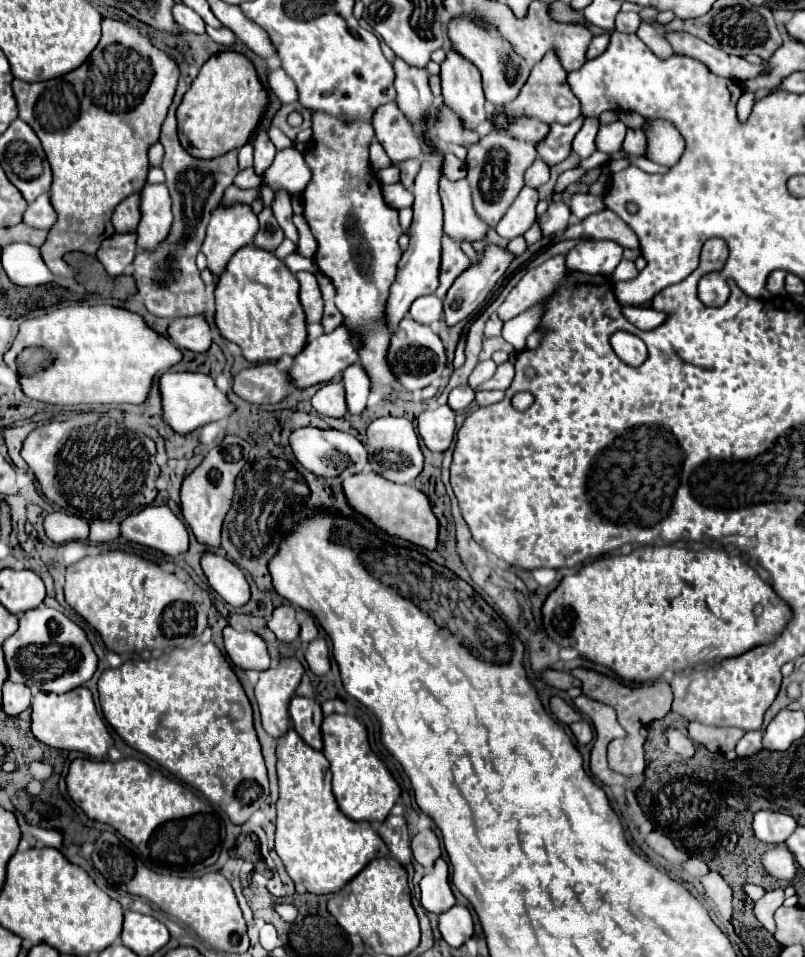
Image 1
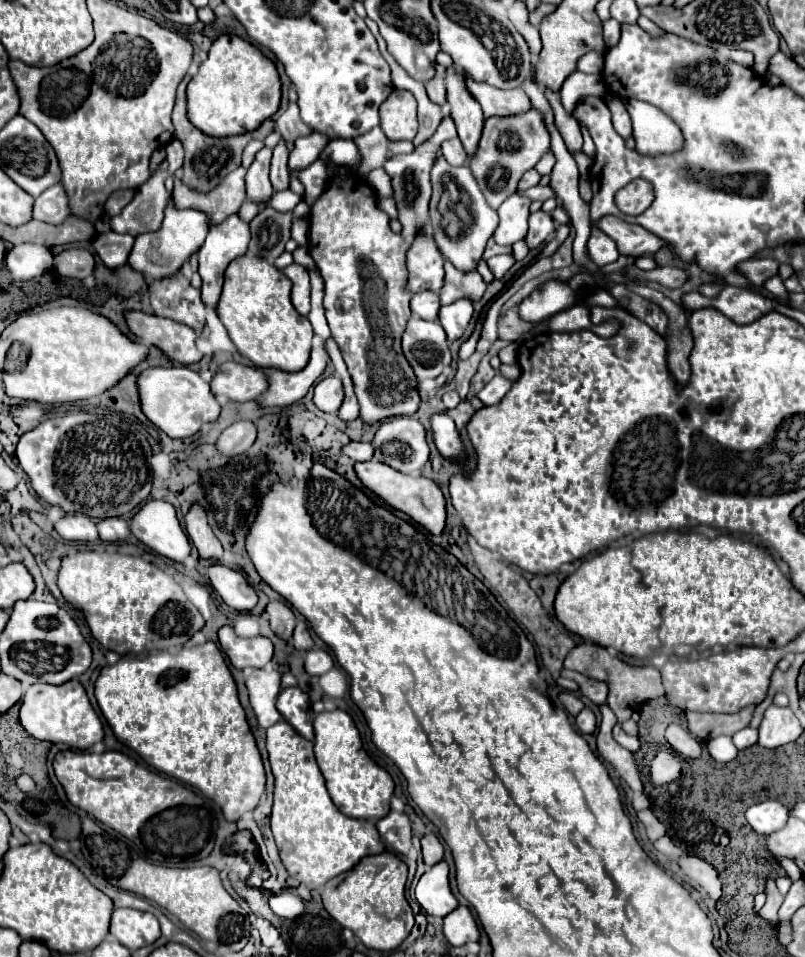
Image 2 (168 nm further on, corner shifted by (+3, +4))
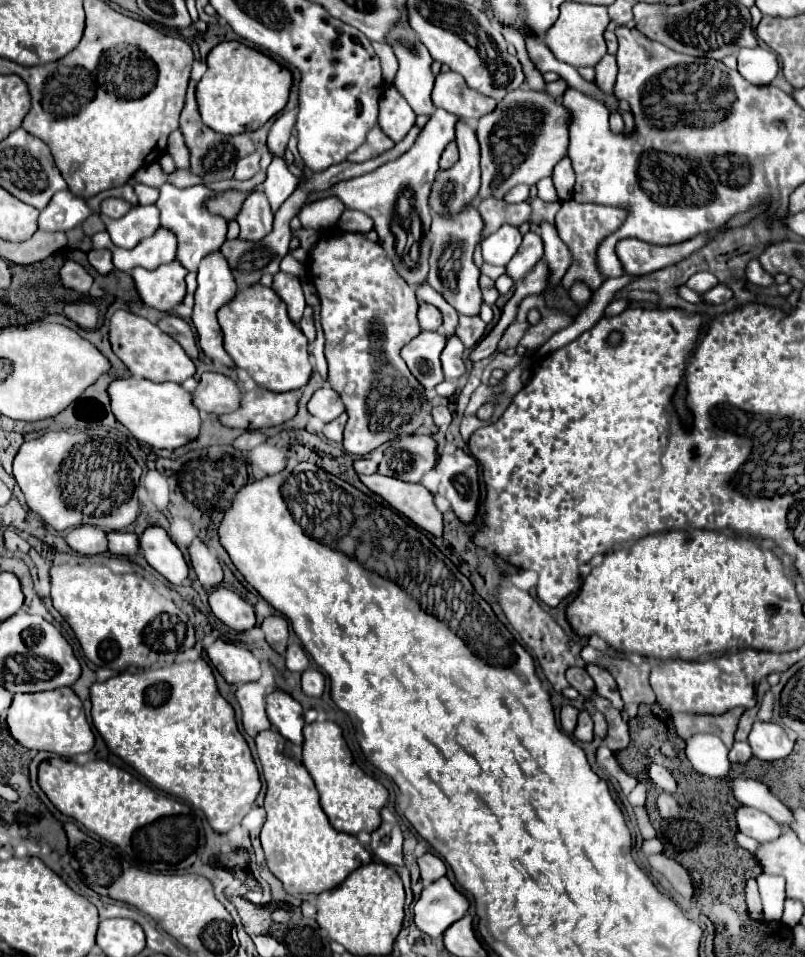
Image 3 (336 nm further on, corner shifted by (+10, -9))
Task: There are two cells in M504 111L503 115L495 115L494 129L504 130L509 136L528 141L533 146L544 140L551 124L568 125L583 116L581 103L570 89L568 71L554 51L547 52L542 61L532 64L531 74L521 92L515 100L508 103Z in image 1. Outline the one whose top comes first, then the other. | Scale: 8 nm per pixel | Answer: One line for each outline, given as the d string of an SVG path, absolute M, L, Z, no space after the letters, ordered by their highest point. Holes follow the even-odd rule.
M547 52L542 61L532 64L531 74L516 99L508 103L504 109L505 113L514 116L532 117L534 120L543 121L547 125L560 123L568 125L582 117L582 107L578 97L571 91L568 83L568 71L565 70L557 53Z
M502 112L503 115L495 115L494 129L504 130L509 136L517 140L528 141L529 144L536 146L540 140L544 140L550 126L543 121L534 120L527 116L514 116Z

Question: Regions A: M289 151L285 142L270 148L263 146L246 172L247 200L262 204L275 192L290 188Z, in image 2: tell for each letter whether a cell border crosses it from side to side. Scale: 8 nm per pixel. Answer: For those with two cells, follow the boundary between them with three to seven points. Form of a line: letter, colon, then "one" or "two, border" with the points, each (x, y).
A: two, border (273, 148), (268, 177), (270, 186), (275, 191)

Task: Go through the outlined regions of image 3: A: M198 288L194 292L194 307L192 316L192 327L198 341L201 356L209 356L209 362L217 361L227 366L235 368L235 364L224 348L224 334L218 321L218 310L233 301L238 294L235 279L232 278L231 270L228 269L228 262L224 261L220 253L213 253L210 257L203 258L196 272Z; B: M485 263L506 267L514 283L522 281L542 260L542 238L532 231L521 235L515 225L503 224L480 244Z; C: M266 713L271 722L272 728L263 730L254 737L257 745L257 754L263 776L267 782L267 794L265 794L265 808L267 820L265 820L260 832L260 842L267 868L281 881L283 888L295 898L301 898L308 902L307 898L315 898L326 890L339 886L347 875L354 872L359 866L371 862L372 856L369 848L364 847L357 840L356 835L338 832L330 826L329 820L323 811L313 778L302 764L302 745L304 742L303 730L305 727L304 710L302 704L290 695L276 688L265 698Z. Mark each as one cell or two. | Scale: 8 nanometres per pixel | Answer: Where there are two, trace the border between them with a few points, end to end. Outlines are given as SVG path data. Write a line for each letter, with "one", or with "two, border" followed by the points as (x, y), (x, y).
A: one
B: two, border (522, 236), (516, 252), (507, 262), (506, 266)
C: two, border (272, 728), (274, 727), (284, 737), (301, 746)

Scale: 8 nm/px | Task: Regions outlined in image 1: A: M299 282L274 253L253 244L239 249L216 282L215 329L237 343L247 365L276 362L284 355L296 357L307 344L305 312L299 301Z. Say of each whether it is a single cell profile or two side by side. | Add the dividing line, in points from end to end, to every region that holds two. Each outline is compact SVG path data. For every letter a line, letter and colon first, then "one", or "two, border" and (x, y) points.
A: one

